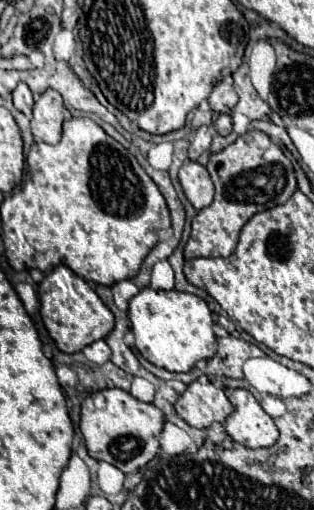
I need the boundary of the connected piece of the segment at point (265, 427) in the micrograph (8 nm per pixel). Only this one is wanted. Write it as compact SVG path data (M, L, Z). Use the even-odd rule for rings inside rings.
M235 388L229 394L229 400L233 404L233 412L225 420L225 430L235 442L247 448L273 446L277 442L279 432L273 418L261 408L251 392Z

